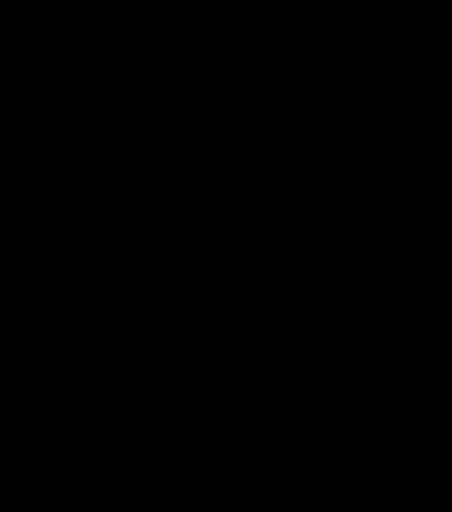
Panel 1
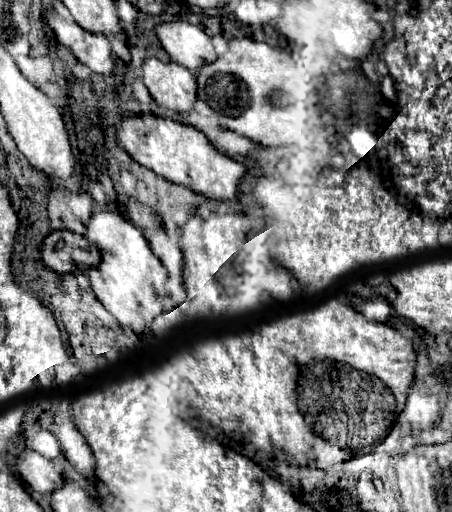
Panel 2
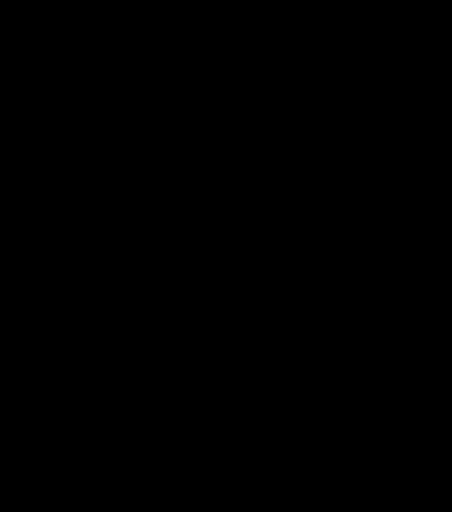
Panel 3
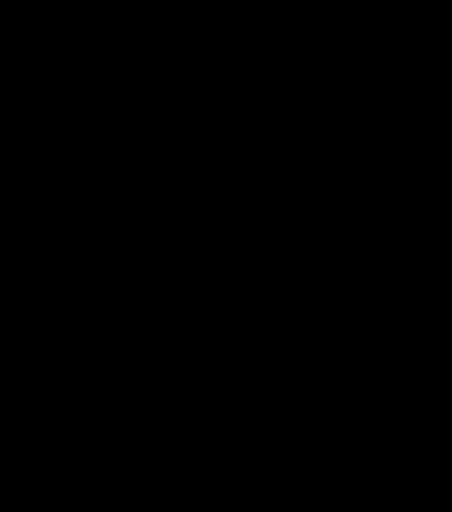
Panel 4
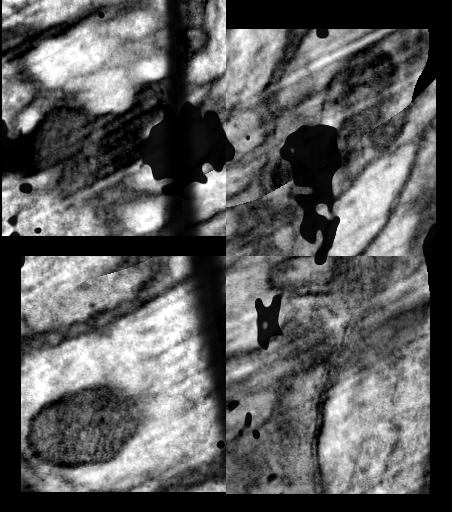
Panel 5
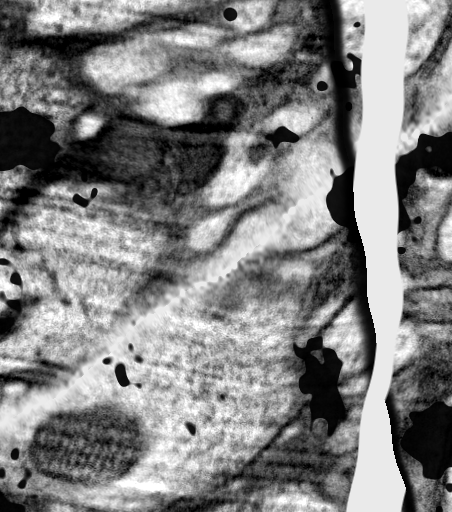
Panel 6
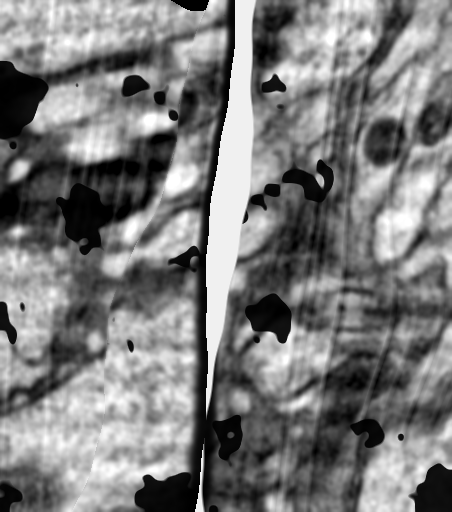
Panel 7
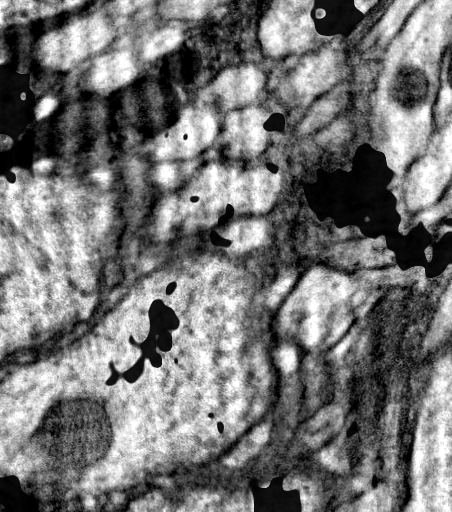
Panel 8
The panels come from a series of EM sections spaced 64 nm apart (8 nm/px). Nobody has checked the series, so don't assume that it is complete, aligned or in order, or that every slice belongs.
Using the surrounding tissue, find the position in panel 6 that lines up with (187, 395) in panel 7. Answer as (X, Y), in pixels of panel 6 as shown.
(238, 390)

